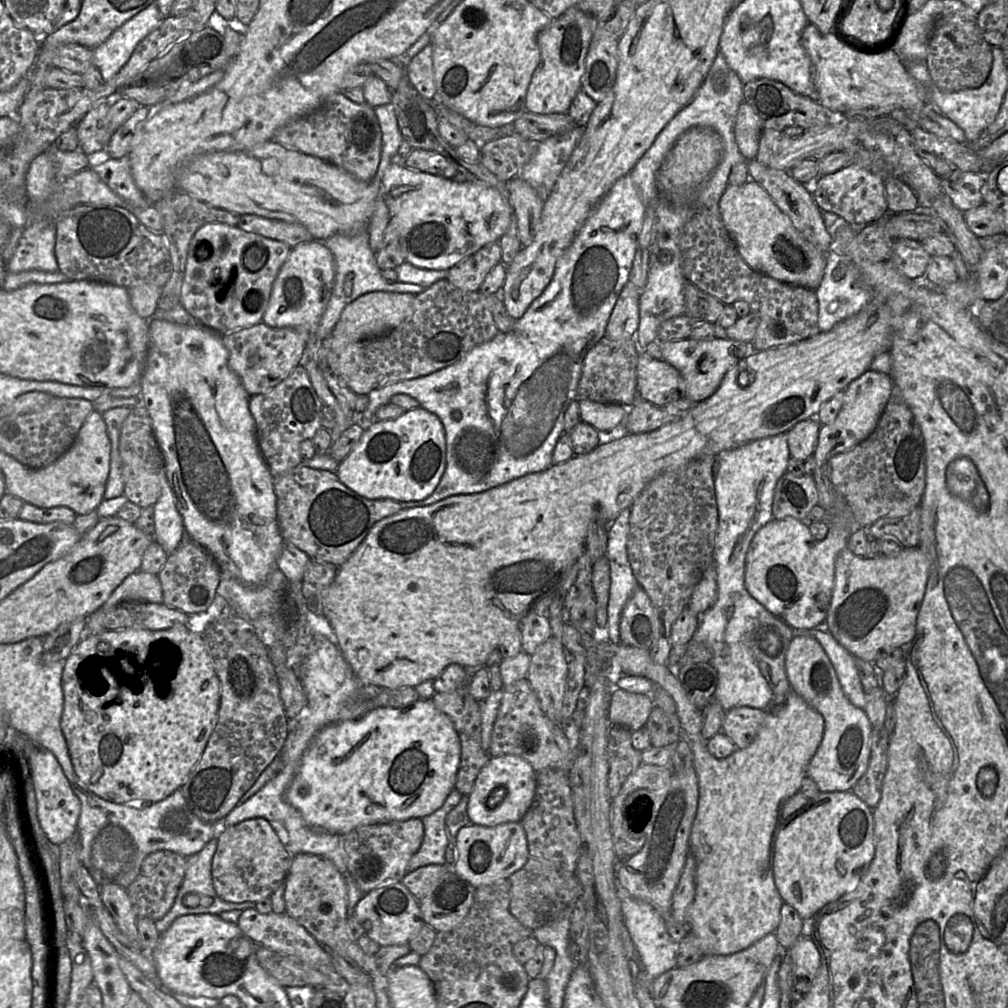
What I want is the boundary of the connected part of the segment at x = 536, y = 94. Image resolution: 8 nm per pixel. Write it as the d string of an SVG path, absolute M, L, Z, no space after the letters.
M576 7L567 9L538 34L541 61L533 73L526 95L526 110L535 114L568 113L582 86L585 60L595 23L588 13Z

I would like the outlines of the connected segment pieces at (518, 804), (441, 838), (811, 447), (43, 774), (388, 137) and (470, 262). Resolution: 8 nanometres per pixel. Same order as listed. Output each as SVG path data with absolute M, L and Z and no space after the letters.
M512 754L491 757L469 795L467 813L471 823L494 827L506 822L521 822L533 802L536 787L537 772L529 762Z
M455 789L452 790L439 809L421 818L424 826L423 840L418 851L411 857L406 873L429 864L446 864L445 850L450 839L447 834L445 819L462 797L460 792Z
M817 418L798 422L786 432L790 457L805 461L815 450L821 423Z
M33 742L27 762L35 790L40 825L52 843L62 845L77 831L81 802L73 792L57 758L49 750Z
M392 103L374 108L382 131L382 152L380 165L373 181L381 187L383 174L392 163L392 156L398 153L403 137Z
M499 241L489 243L449 269L447 280L463 291L479 291L487 274L502 259Z

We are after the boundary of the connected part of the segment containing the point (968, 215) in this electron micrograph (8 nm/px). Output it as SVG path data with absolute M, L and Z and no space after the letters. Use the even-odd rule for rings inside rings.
M982 205L963 213L969 230L979 239L1003 234L1003 218L991 205Z

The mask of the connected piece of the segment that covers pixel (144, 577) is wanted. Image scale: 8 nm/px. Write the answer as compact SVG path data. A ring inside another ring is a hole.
M141 570L132 573L99 609L110 610L124 601L163 603L163 592L158 576Z

